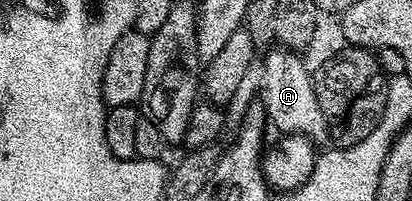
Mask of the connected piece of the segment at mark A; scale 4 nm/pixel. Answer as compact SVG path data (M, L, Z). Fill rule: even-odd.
M273 48L264 58L264 99L262 105L269 123L280 129L281 135L304 134L313 143L321 144L330 138L330 127L324 110L320 107L320 97L314 92L313 71L303 62L297 51L287 48Z

